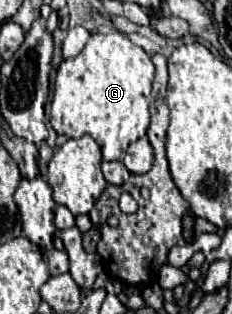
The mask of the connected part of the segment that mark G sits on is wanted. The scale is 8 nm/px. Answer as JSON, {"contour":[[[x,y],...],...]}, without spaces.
{"contour":[[[119,31],[91,33],[91,39],[87,41],[85,49],[77,57],[65,59],[57,69],[49,121],[59,135],[73,139],[85,133],[91,135],[103,151],[103,161],[121,161],[121,157],[125,157],[125,149],[129,147],[129,143],[145,137],[147,133],[149,93],[153,77],[155,77],[155,65],[151,57],[141,47],[133,45],[127,35]]]}

